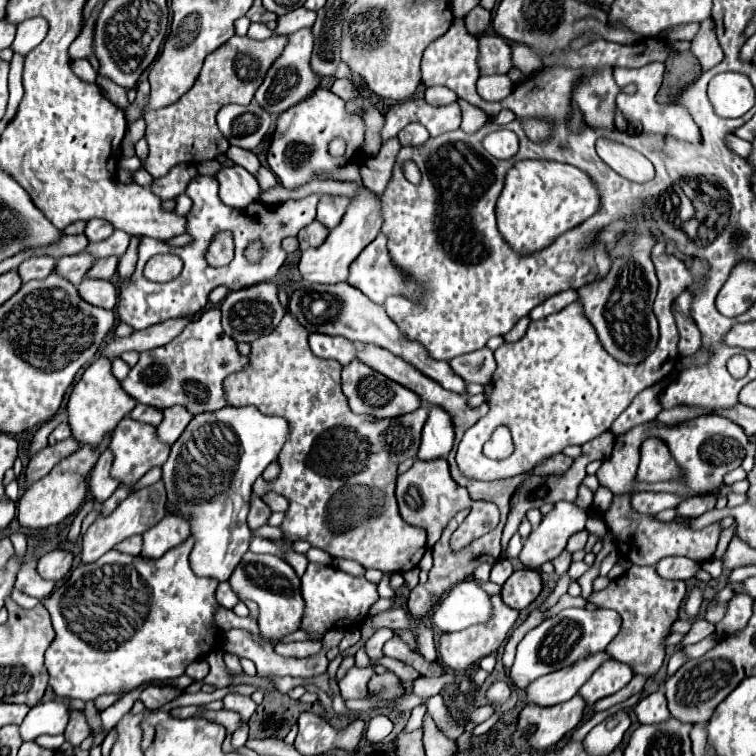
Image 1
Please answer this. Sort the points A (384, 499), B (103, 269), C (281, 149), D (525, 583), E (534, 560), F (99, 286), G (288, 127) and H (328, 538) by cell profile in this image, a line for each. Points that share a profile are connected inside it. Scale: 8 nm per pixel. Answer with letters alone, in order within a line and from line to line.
A H
B
C G
D
E
F

